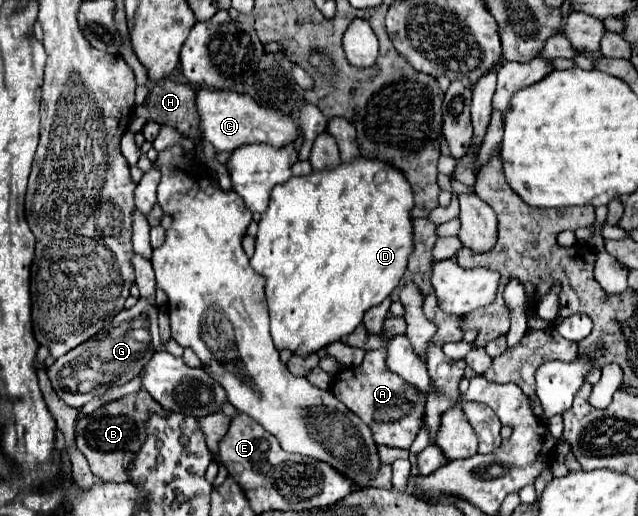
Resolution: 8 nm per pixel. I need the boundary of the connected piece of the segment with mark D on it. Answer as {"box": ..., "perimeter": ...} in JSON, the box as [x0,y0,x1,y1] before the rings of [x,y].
{"box":[250,158,414,356],"perimeter":[[[356,158],[352,164],[340,164],[338,168],[332,170],[322,170],[322,172],[312,172],[308,176],[292,176],[286,184],[274,186],[272,196],[270,196],[270,206],[260,218],[260,228],[256,236],[256,252],[250,258],[250,266],[256,270],[256,274],[266,278],[264,284],[264,294],[266,294],[266,306],[270,314],[270,330],[272,330],[272,340],[278,350],[290,350],[292,354],[300,356],[310,356],[322,348],[326,348],[332,342],[338,342],[342,336],[348,336],[356,330],[356,326],[362,322],[362,314],[380,304],[384,298],[392,294],[392,290],[400,284],[400,278],[406,272],[406,262],[412,252],[412,218],[410,210],[414,206],[414,194],[400,170],[394,170],[386,162],[380,160],[366,160],[366,158]]]}

